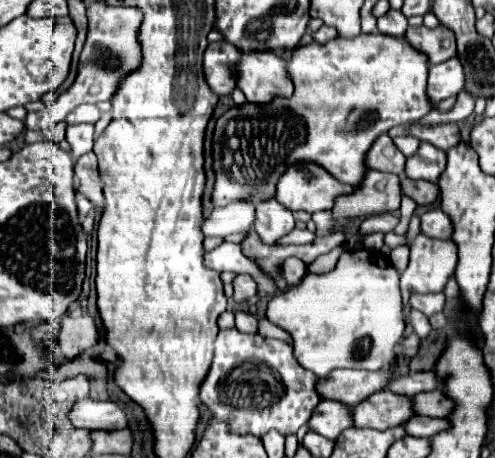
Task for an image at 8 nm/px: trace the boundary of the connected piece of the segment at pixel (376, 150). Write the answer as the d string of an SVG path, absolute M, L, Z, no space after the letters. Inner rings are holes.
M382 134L366 154L366 162L368 162L368 168L372 170L400 174L404 172L406 158L404 154L400 154L400 150L396 150L396 144L392 142L392 138L388 134Z

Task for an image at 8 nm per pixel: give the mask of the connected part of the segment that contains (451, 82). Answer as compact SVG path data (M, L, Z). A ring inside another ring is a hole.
M458 56L430 66L428 74L428 98L436 106L440 100L458 96L464 88L464 68L460 66Z

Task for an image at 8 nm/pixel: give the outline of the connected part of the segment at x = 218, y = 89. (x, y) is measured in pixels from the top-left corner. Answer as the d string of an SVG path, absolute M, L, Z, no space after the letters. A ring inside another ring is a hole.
M212 42L204 54L204 76L218 96L230 96L236 90L236 62L240 50L230 42Z

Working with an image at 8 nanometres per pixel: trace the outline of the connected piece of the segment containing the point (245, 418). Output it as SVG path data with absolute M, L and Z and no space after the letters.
M230 328L218 332L214 360L200 386L200 400L212 410L214 418L226 422L234 434L262 438L268 430L278 430L288 436L296 434L320 404L322 398L316 392L316 380L316 374L296 362L292 346L286 342L260 334L242 334Z

